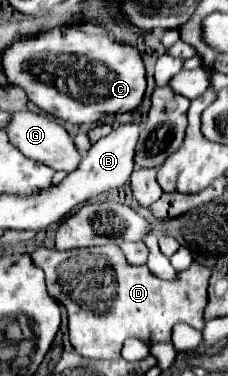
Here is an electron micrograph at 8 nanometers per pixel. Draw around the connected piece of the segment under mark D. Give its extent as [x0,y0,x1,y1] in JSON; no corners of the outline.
[31,243,211,359]

